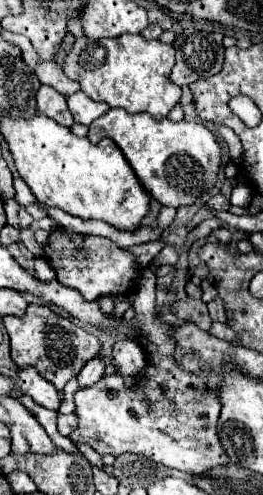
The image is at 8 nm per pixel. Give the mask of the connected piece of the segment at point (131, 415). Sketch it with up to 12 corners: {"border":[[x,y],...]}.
{"border":[[156,275],[132,303],[146,371],[76,399],[70,439],[204,475],[228,465],[220,401],[174,361]]}

